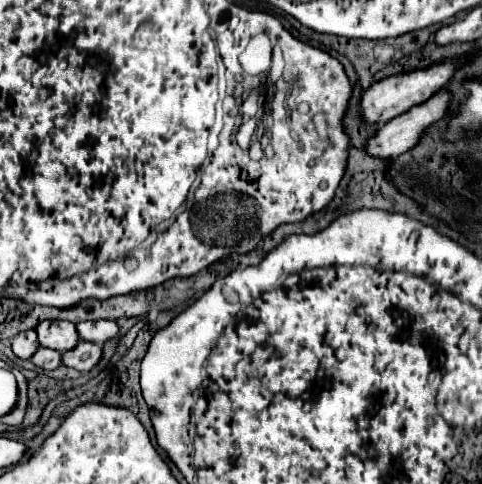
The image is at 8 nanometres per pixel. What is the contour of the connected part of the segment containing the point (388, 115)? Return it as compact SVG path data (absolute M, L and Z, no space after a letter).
M445 61L445 63L431 65L427 69L399 73L399 75L391 75L387 79L383 79L383 81L377 81L367 91L363 91L363 97L359 101L359 113L363 113L363 121L367 121L367 125L385 123L385 121L391 121L393 117L409 111L411 107L427 101L451 79L451 75L459 63L461 61Z

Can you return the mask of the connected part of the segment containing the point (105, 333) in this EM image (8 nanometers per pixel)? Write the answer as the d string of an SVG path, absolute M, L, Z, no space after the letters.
M83 321L83 323L75 323L77 333L81 339L91 341L91 343L103 343L111 337L117 335L117 323L115 321Z

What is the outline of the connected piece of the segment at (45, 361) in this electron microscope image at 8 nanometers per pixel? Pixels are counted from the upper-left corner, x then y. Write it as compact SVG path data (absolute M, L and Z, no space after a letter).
M39 347L35 351L35 357L31 357L31 363L35 363L41 369L57 369L61 365L61 353L55 349Z

